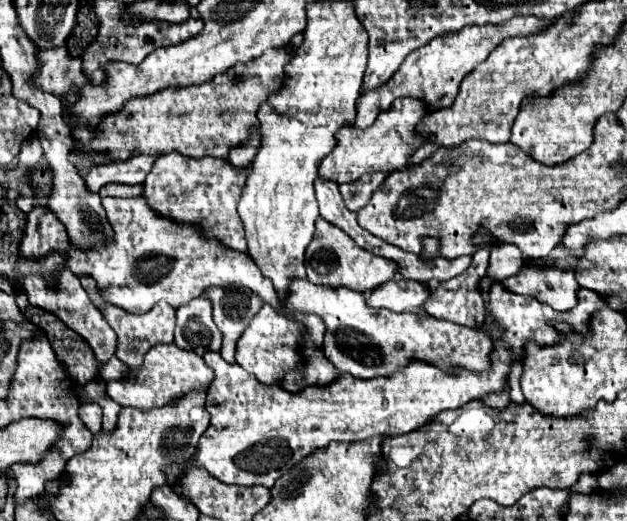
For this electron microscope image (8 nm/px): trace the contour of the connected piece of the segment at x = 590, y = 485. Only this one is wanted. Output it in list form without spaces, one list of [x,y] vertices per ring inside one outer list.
[[[585,475],[577,487],[573,487],[571,491],[579,491],[579,493],[593,493],[597,489],[597,481],[595,481],[595,475]]]

